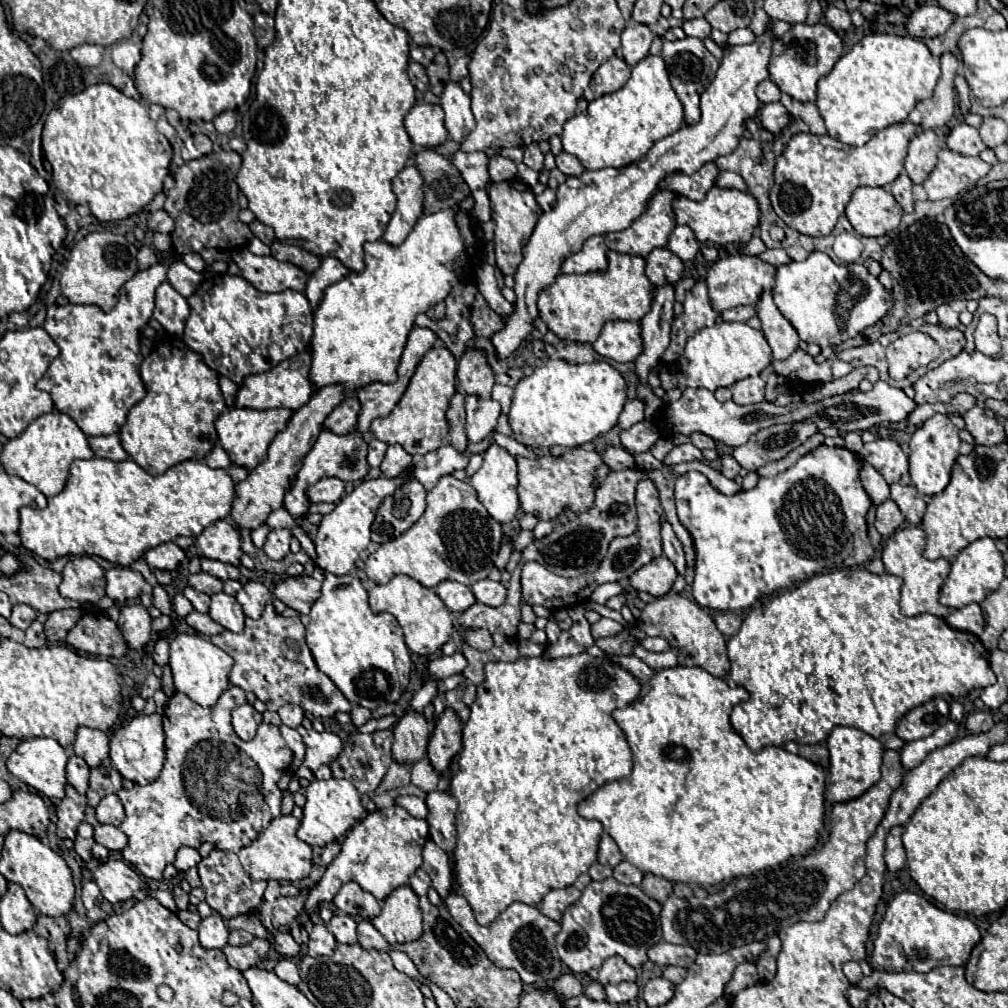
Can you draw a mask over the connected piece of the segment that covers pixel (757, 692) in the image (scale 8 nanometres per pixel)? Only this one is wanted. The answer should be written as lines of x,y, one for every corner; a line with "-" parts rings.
845,568
845,570
835,570
835,572
823,572
817,574
801,586
793,590
783,590
781,594
773,596
767,604
761,604
753,608
747,618
741,624
741,630
727,640
727,654
731,662
731,670
727,676
727,684
733,686
743,686
749,692
749,700
741,702
733,708
731,712
731,726
733,730
745,740
745,744
753,750
759,752
765,746
783,746
787,742
797,742
797,744
821,744
827,740
831,730
835,726
853,726
863,730
865,734
873,738
881,738
887,732
893,732
897,722
913,708
929,702
935,696
949,694
949,696
967,696
971,688
985,688
995,682
995,674
989,668
989,652
985,646
981,646
981,640
975,634
953,630
947,626
943,618
937,618
933,614
921,614
907,618
899,610
899,588
901,588
901,578
891,576
891,574
871,574
865,568

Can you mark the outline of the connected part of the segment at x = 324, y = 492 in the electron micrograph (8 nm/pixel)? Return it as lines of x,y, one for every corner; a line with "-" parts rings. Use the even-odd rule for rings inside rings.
325,478
325,480
319,480
317,484
309,486
305,490
305,494
311,504
319,504
319,502
337,504
341,500
341,496
345,494
345,484
339,478

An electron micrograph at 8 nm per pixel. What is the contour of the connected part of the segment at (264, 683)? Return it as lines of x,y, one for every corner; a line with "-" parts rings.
273,602
265,606
265,612
259,620
245,620
243,634
225,630
223,634
213,636
211,642
235,660
229,682
245,692
253,692
261,702
267,704
267,710
271,712
279,710
283,704
297,704
317,718
327,718
335,712
349,712
353,708
341,690
333,686
331,678
325,678
325,674
317,670
317,664
313,662
311,650
305,642
305,626
301,620
281,616

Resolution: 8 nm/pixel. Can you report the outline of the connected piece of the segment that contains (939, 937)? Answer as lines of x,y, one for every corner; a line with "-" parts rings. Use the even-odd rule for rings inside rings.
901,892
889,902
879,924
871,966
875,970
885,970
887,966
899,972
929,972
937,966
963,966
979,940
981,934
969,918
941,910
913,892

